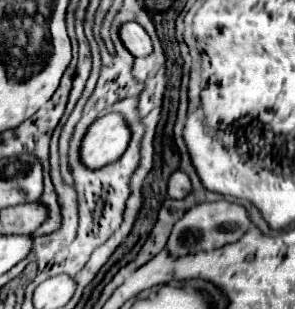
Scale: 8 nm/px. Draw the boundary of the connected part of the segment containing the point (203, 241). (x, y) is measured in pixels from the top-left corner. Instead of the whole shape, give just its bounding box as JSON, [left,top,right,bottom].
[167,201,251,257]

